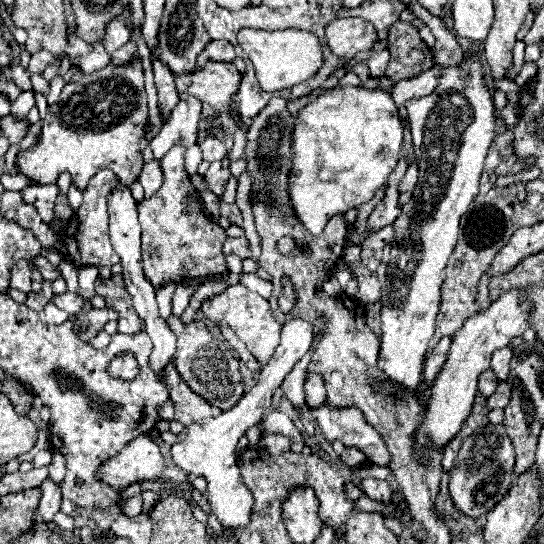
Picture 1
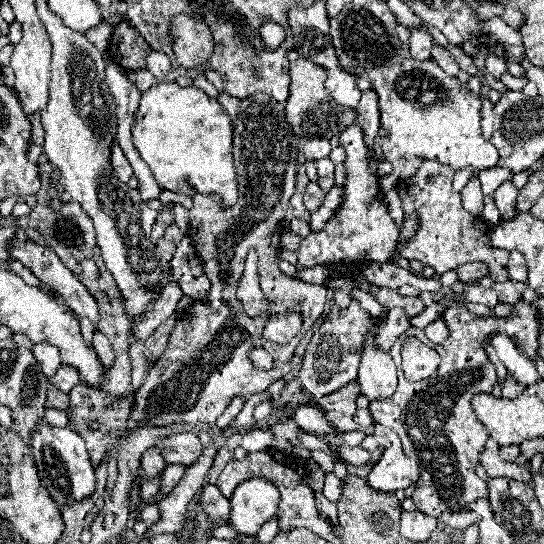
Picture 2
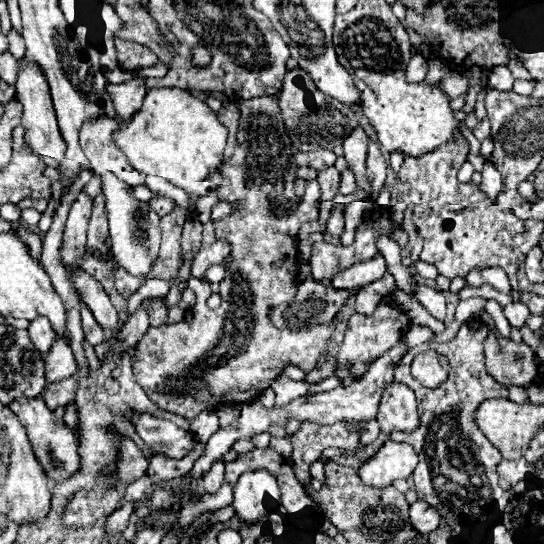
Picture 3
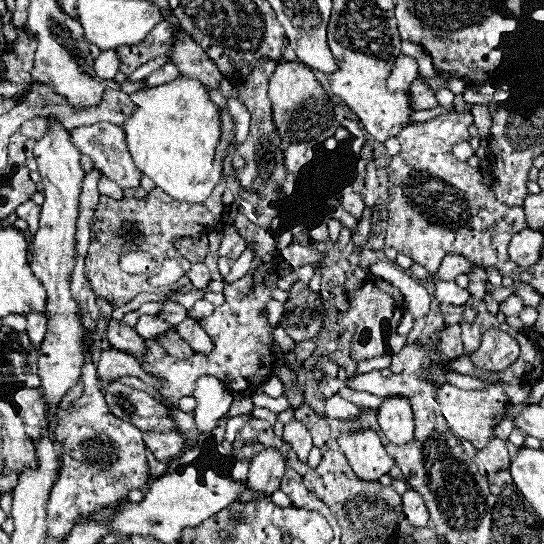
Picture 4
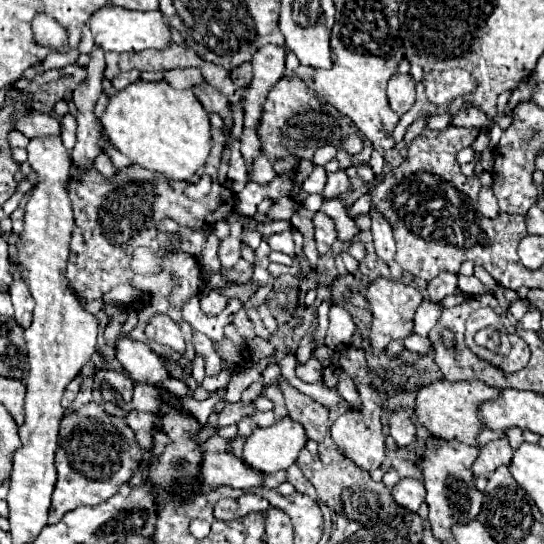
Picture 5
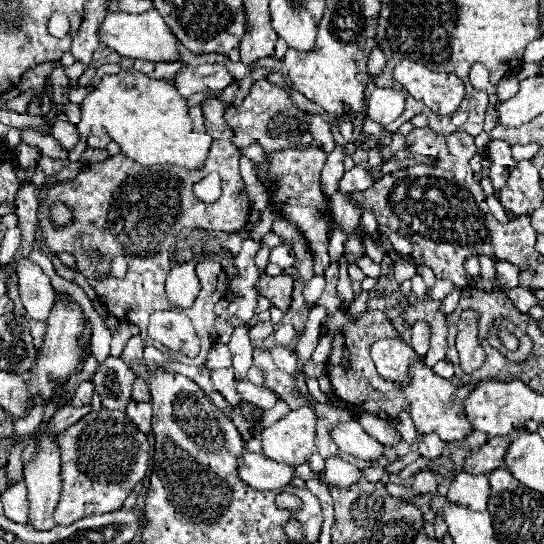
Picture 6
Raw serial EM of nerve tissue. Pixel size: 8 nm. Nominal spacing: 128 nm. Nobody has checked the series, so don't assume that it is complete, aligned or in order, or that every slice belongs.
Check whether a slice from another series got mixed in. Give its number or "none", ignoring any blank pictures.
none

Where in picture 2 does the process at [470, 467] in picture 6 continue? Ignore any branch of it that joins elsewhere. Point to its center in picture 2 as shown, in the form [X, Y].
[494, 465]

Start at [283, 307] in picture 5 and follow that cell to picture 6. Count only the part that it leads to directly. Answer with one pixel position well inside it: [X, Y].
[278, 290]

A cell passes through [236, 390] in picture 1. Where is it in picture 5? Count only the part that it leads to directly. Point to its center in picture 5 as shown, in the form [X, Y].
[394, 303]

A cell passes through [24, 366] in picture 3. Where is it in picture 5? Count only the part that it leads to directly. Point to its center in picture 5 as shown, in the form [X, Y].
[1, 348]

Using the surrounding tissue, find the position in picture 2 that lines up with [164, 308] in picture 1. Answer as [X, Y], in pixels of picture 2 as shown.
[372, 302]

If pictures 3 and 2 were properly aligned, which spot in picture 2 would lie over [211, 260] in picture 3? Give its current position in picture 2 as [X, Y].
[198, 251]

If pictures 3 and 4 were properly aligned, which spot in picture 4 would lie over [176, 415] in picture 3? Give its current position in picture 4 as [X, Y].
[182, 414]

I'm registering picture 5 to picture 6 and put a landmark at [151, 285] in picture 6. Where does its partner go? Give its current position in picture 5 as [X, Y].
[140, 284]

